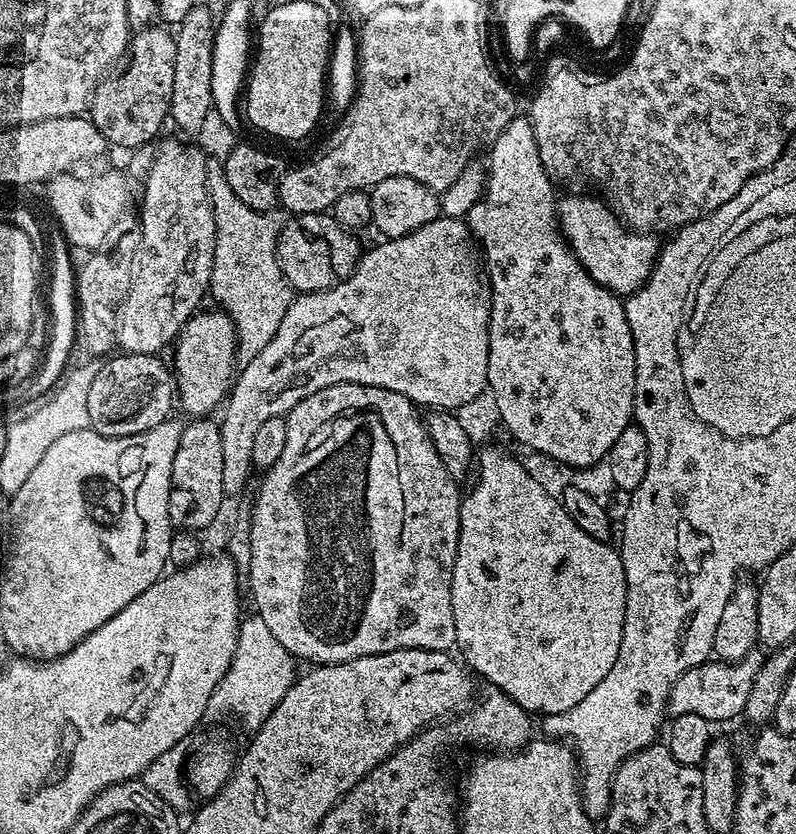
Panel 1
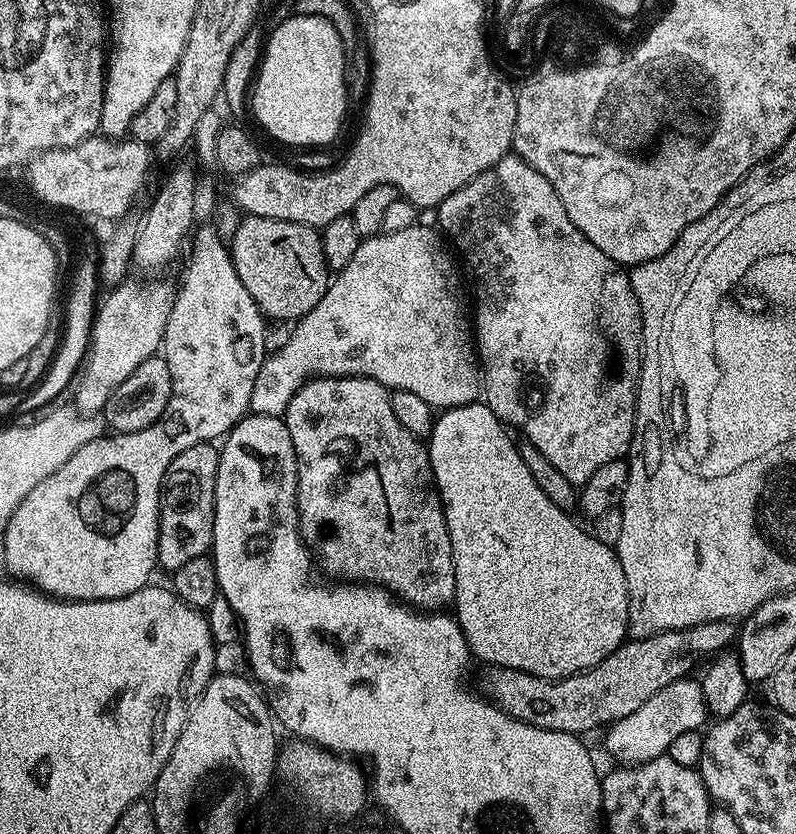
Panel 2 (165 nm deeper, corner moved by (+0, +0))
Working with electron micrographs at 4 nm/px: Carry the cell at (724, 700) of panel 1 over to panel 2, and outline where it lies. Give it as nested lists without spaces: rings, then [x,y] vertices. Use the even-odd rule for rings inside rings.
[[[692,679],[675,680],[670,682],[670,686],[662,686],[662,690],[658,690],[658,694],[650,698],[650,702],[638,706],[634,714],[626,714],[626,718],[617,720],[603,733],[604,748],[616,759],[617,765],[631,766],[650,762],[665,755],[670,742],[674,742],[678,734],[700,732],[705,727],[704,720],[709,719],[708,707],[704,701],[700,680]]]

